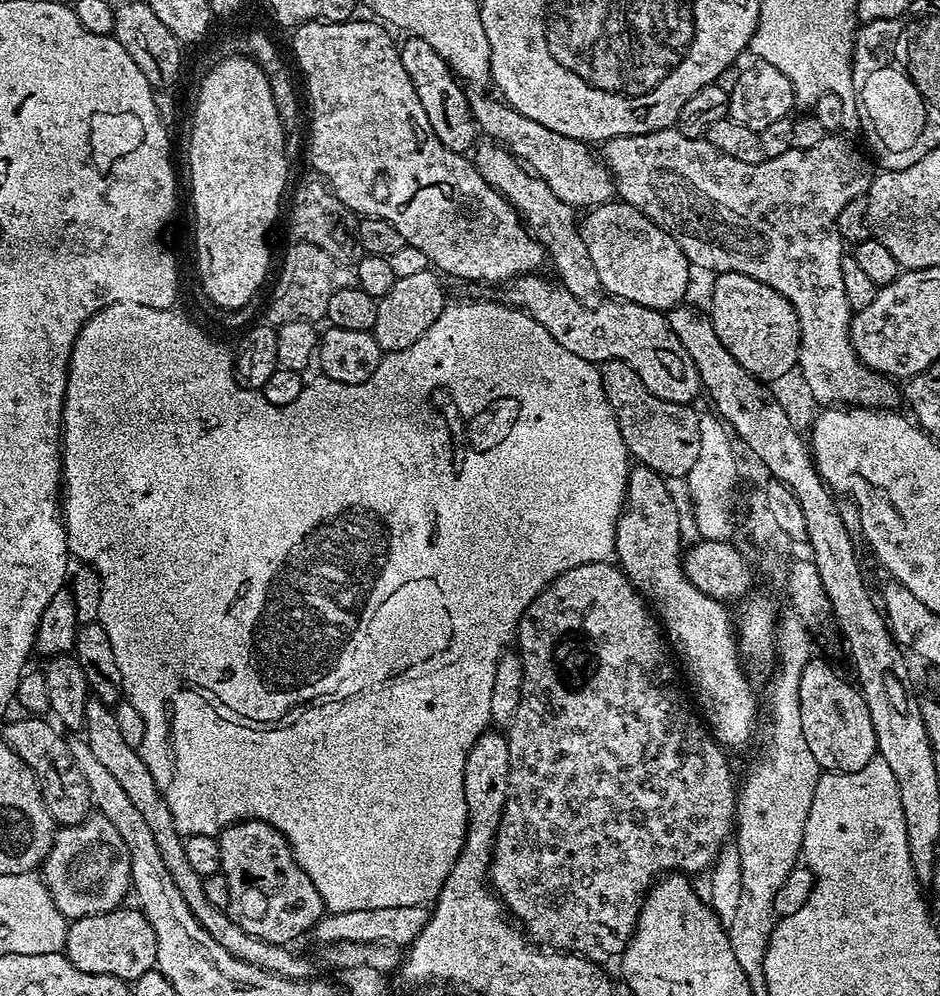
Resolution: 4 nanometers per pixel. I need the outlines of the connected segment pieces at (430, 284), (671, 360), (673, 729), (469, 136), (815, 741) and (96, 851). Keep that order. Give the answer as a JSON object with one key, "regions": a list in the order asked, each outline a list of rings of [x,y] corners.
{"regions":[[[[432,270],[410,274],[406,278],[398,276],[391,290],[377,299],[378,318],[374,318],[371,334],[378,342],[381,353],[397,352],[406,350],[406,346],[414,346],[414,342],[418,342],[418,338],[422,338],[422,334],[434,326],[438,314],[442,314],[446,306],[446,299],[440,293],[439,279],[441,277]]],[[[517,275],[515,278],[509,279],[506,284],[508,289],[505,290],[502,300],[503,303],[513,308],[527,312],[539,324],[546,326],[550,338],[554,338],[554,342],[558,342],[558,346],[566,346],[566,350],[570,350],[570,354],[578,354],[578,358],[586,358],[593,362],[606,360],[626,362],[626,366],[630,366],[638,374],[638,378],[642,378],[646,390],[650,390],[650,394],[654,394],[666,402],[691,405],[692,399],[698,394],[701,395],[702,381],[694,358],[690,358],[690,354],[686,354],[686,346],[682,346],[682,342],[678,342],[678,334],[674,334],[667,315],[661,309],[638,306],[615,298],[604,298],[601,304],[596,304],[591,308],[588,305],[591,303],[585,302],[581,297],[572,294],[570,290],[566,290],[563,283],[536,275]]],[[[608,560],[590,562],[574,566],[574,570],[566,570],[566,574],[558,574],[558,578],[547,584],[524,611],[514,640],[517,645],[520,643],[518,651],[524,675],[522,702],[518,702],[518,714],[514,714],[512,723],[506,728],[510,782],[506,806],[496,831],[496,844],[492,847],[490,887],[535,943],[557,952],[585,956],[593,962],[615,961],[623,956],[624,947],[636,931],[641,903],[653,881],[661,874],[707,873],[720,855],[724,835],[727,832],[729,835],[736,820],[732,772],[724,757],[726,752],[716,743],[693,701],[692,704],[688,701],[680,685],[681,673],[674,653],[653,609],[615,563]]],[[[408,38],[405,41],[405,44],[399,45],[402,66],[406,68],[406,74],[410,74],[414,94],[418,94],[422,110],[426,110],[426,122],[430,122],[430,130],[434,130],[434,138],[438,138],[438,142],[442,142],[446,150],[461,154],[471,153],[477,143],[478,129],[461,81],[440,55],[430,46],[426,46],[426,42],[415,38]]],[[[813,658],[809,660],[806,670],[802,670],[802,682],[798,682],[798,706],[802,706],[802,734],[806,734],[806,743],[810,745],[810,750],[814,754],[814,762],[818,762],[818,766],[824,772],[862,770],[862,766],[866,766],[866,762],[870,762],[878,754],[876,751],[876,739],[874,738],[874,722],[870,722],[870,710],[866,706],[864,695],[860,693],[859,687],[855,683],[849,682],[847,684],[826,661]]],[[[99,814],[86,817],[80,824],[57,827],[56,837],[42,865],[42,879],[48,893],[54,898],[54,906],[58,906],[58,910],[69,922],[94,914],[113,912],[127,901],[124,900],[127,896],[129,899],[132,887],[130,854],[126,850],[126,842],[122,842],[114,825]]]]}

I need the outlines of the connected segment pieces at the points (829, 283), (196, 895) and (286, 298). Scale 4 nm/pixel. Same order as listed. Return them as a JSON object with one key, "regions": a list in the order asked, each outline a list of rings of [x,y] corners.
{"regions":[[[[675,127],[663,128],[650,134],[641,136],[619,136],[613,140],[603,141],[602,159],[607,165],[608,171],[614,177],[614,188],[619,199],[625,204],[634,206],[646,218],[653,220],[662,230],[666,230],[678,242],[678,246],[686,254],[689,265],[705,268],[711,274],[721,272],[737,272],[752,276],[758,282],[778,290],[782,298],[794,306],[798,314],[798,326],[800,327],[800,359],[798,361],[798,371],[802,378],[806,380],[806,385],[810,386],[810,394],[813,395],[815,403],[820,406],[859,406],[862,408],[882,408],[892,410],[896,405],[896,388],[889,377],[880,372],[874,371],[864,365],[856,348],[852,345],[852,308],[846,302],[846,289],[842,287],[842,262],[846,255],[846,242],[840,237],[838,230],[838,214],[842,214],[842,206],[846,202],[861,199],[862,194],[867,193],[872,184],[874,175],[873,165],[867,155],[860,156],[858,149],[852,145],[853,141],[843,134],[824,134],[817,144],[812,144],[809,148],[793,146],[786,150],[786,154],[778,154],[778,158],[765,158],[760,164],[750,162],[738,162],[738,158],[730,158],[730,154],[722,154],[722,150],[715,148],[707,138],[697,138],[694,136],[683,136],[677,132]]],[[[90,698],[85,706],[85,718],[82,727],[83,739],[87,740],[90,751],[94,758],[98,758],[101,766],[106,766],[114,778],[118,778],[122,790],[134,801],[134,806],[142,813],[142,818],[150,825],[150,830],[154,834],[154,842],[158,842],[158,850],[162,850],[162,862],[166,862],[166,870],[170,870],[170,878],[174,878],[174,886],[178,886],[178,894],[186,898],[186,906],[198,918],[200,925],[222,946],[222,950],[229,952],[234,958],[246,962],[250,966],[265,968],[267,972],[274,972],[277,976],[286,976],[289,980],[308,980],[313,975],[312,964],[304,956],[299,956],[296,952],[291,952],[291,947],[283,944],[271,944],[265,940],[254,938],[254,934],[246,934],[242,926],[238,926],[232,921],[225,909],[218,906],[210,906],[206,902],[206,890],[202,890],[204,877],[199,876],[190,867],[189,860],[186,859],[185,837],[172,825],[172,819],[168,813],[168,807],[164,805],[164,799],[160,797],[158,786],[154,778],[150,778],[150,770],[146,766],[143,758],[137,749],[132,748],[123,740],[121,732],[118,730],[118,718],[115,711],[101,700]]],[[[299,242],[284,252],[284,261],[280,264],[280,273],[271,281],[272,293],[268,296],[267,323],[282,326],[286,322],[306,322],[315,325],[315,320],[323,321],[328,314],[330,297],[338,294],[343,288],[357,287],[355,267],[338,262],[326,254],[326,250],[318,250],[318,246],[310,246]]]]}

